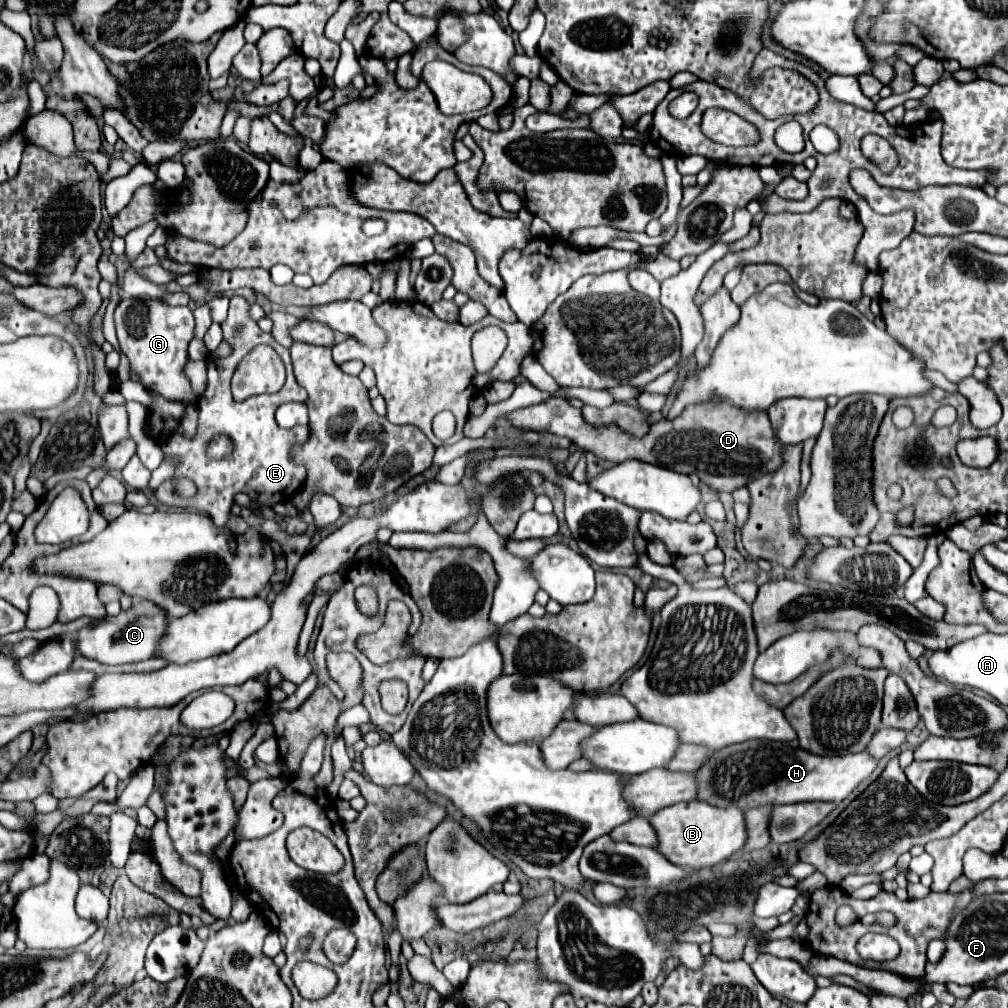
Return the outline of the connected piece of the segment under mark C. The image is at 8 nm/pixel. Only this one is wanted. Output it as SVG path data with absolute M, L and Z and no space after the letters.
M134 600L134 604L128 610L122 610L118 616L106 616L82 628L78 632L78 652L102 664L128 664L148 660L156 654L160 636L166 634L166 628L168 616L162 612L162 608L158 608L158 604L150 604L148 600Z

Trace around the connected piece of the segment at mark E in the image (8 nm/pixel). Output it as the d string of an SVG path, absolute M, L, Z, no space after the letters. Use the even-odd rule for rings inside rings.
M240 296L230 298L228 318L222 324L222 330L224 330L224 340L230 342L234 352L228 358L214 358L214 356L206 358L206 364L208 364L208 388L202 394L202 398L198 400L200 416L198 416L196 434L192 438L170 436L164 442L160 442L160 448L164 452L164 460L176 462L178 476L192 478L196 482L196 486L198 486L198 494L194 498L190 498L190 500L176 498L172 494L172 480L162 482L158 486L158 490L156 490L156 498L162 504L178 508L178 510L202 512L202 514L210 516L212 522L218 528L222 528L226 524L236 492L244 492L254 502L258 502L260 506L268 506L268 508L272 508L274 504L286 500L294 492L298 492L304 486L306 468L296 464L294 458L290 456L290 452L292 452L292 446L306 444L306 440L310 438L310 428L308 426L296 426L292 430L284 430L274 420L274 412L276 412L276 408L280 404L294 402L294 400L306 402L308 392L302 386L298 386L298 382L294 378L290 352L286 348L282 348L280 344L276 344L272 334L262 332L258 328L258 324L248 318L248 302L244 298L240 298ZM258 344L270 344L280 354L280 358L282 358L282 362L286 366L286 384L278 394L260 394L260 396L250 396L244 402L234 402L232 394L230 394L232 374L234 374L236 366L242 362L242 358L252 348L256 348ZM220 434L224 434L224 436L228 436L232 440L234 452L230 456L226 456L226 458L210 458L206 454L208 442L214 436L220 436Z

